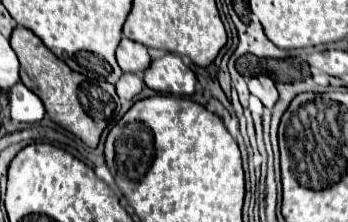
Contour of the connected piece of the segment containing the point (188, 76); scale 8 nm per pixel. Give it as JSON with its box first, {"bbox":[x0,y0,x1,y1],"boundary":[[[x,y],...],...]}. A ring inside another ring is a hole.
{"bbox":[144,54,196,96],"boundary":[[[164,54],[162,58],[154,60],[144,72],[144,84],[162,94],[192,96],[196,76],[178,54]]]}

